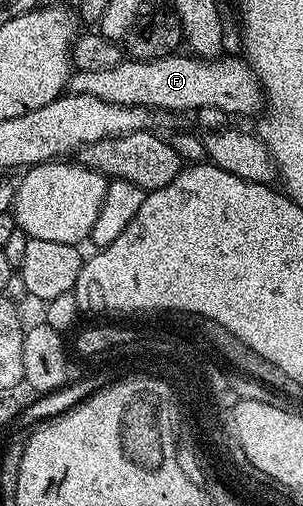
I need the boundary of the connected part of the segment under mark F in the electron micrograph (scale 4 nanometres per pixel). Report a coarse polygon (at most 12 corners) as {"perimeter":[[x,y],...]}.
{"perimeter":[[128,58],[76,70],[74,94],[229,117],[264,106],[246,58]]}

